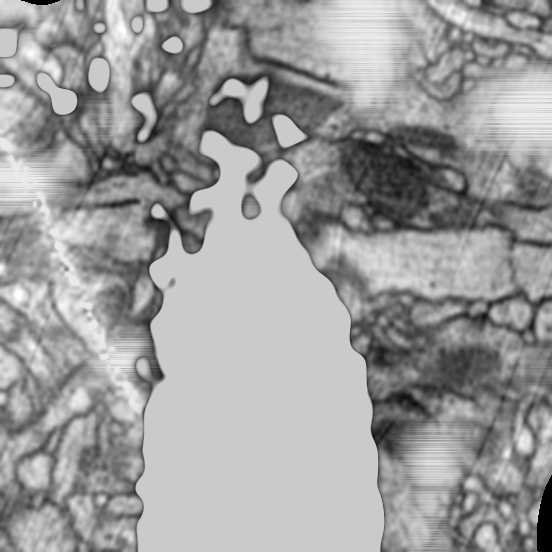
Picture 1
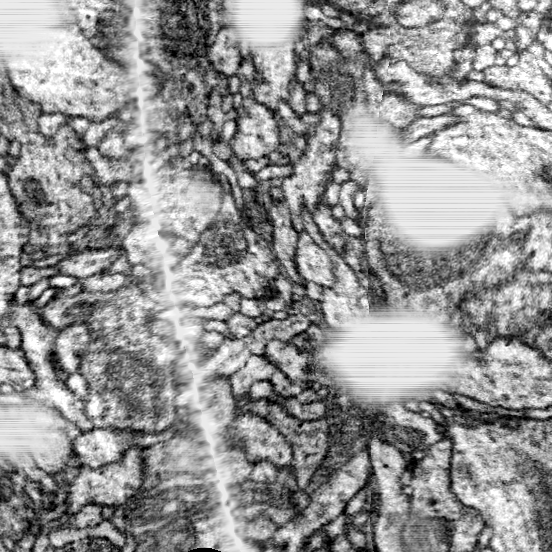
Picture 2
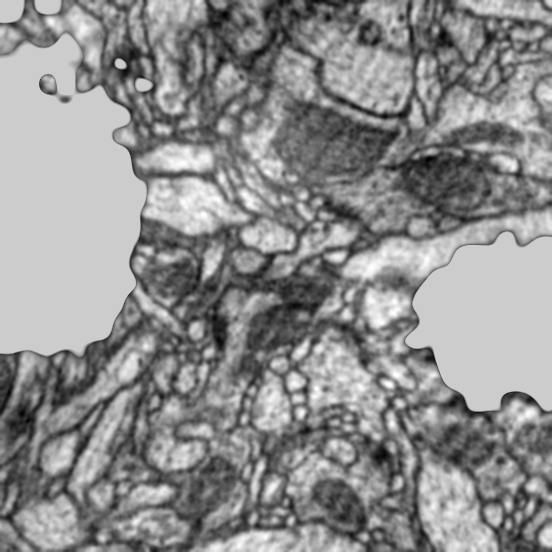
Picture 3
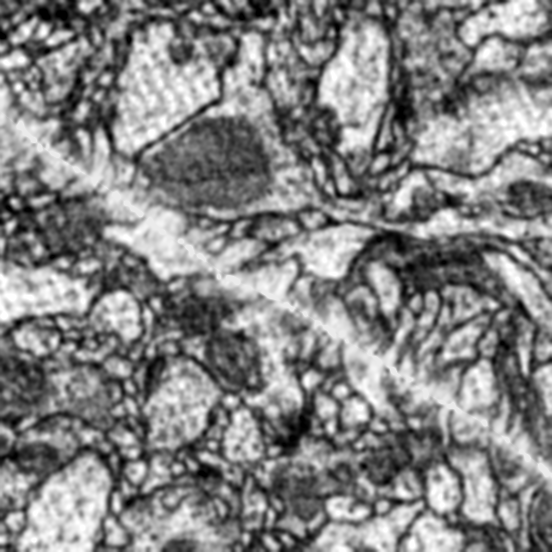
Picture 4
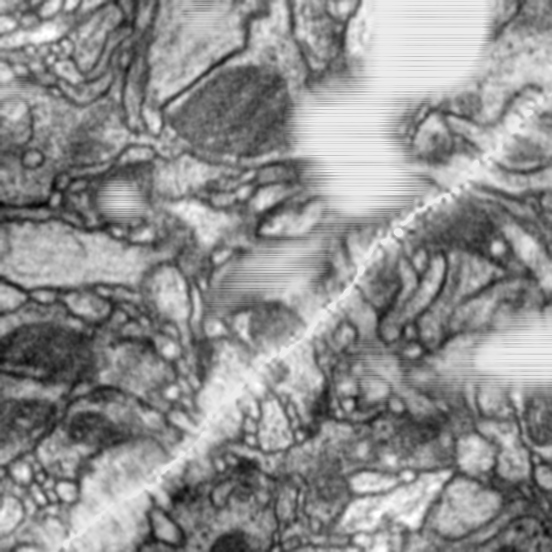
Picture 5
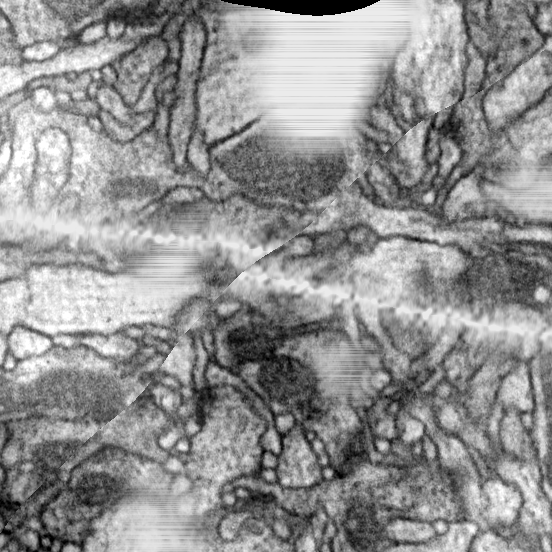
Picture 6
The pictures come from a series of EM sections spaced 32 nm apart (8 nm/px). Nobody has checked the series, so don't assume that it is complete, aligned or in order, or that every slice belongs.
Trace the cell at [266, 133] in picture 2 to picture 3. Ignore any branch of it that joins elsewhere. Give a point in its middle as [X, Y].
[383, 307]

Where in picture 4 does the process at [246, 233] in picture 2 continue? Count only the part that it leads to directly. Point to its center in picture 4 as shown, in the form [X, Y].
[253, 352]

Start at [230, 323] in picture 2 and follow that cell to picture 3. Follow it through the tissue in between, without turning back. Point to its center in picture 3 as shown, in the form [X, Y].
[196, 329]

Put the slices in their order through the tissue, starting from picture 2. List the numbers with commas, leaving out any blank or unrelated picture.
2, 4, 5, 6, 1, 3

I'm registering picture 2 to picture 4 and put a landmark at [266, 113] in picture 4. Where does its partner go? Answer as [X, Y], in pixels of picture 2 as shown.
[493, 281]

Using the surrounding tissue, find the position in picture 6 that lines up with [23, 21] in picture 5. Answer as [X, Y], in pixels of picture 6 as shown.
[64, 46]

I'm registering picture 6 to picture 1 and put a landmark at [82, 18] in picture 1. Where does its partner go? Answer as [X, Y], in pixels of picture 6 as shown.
[490, 22]

